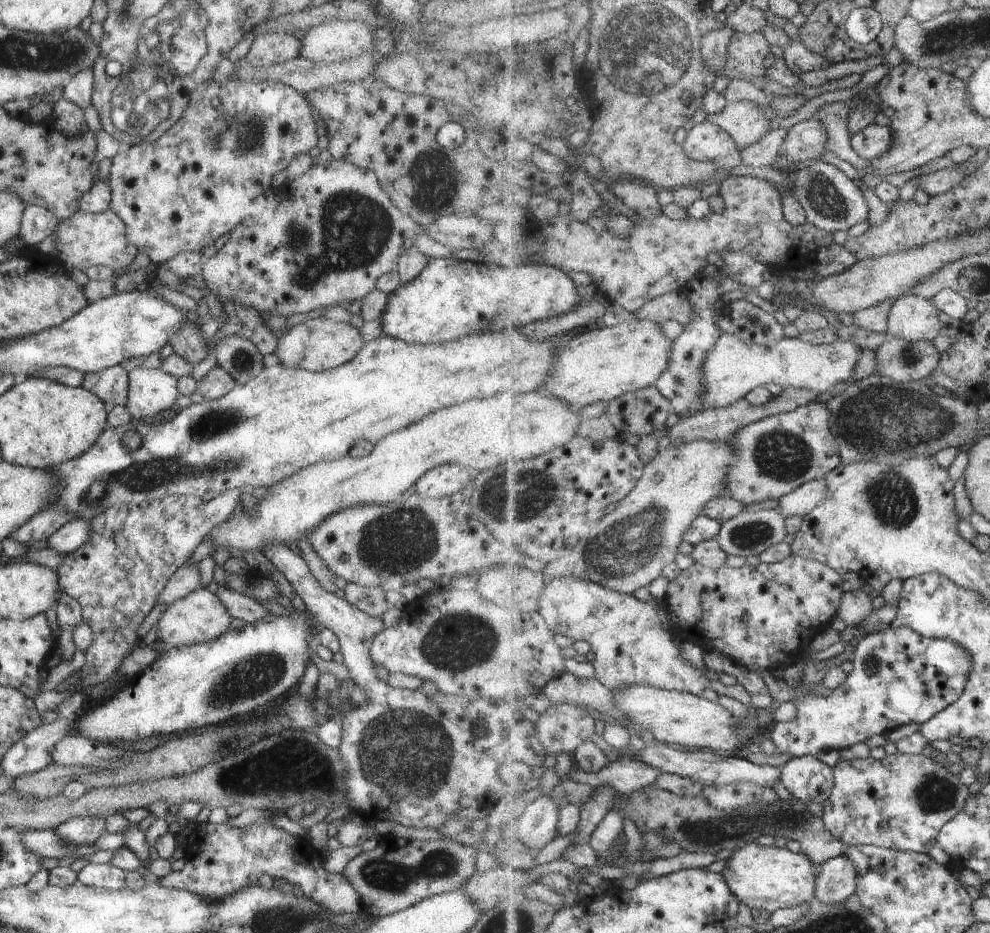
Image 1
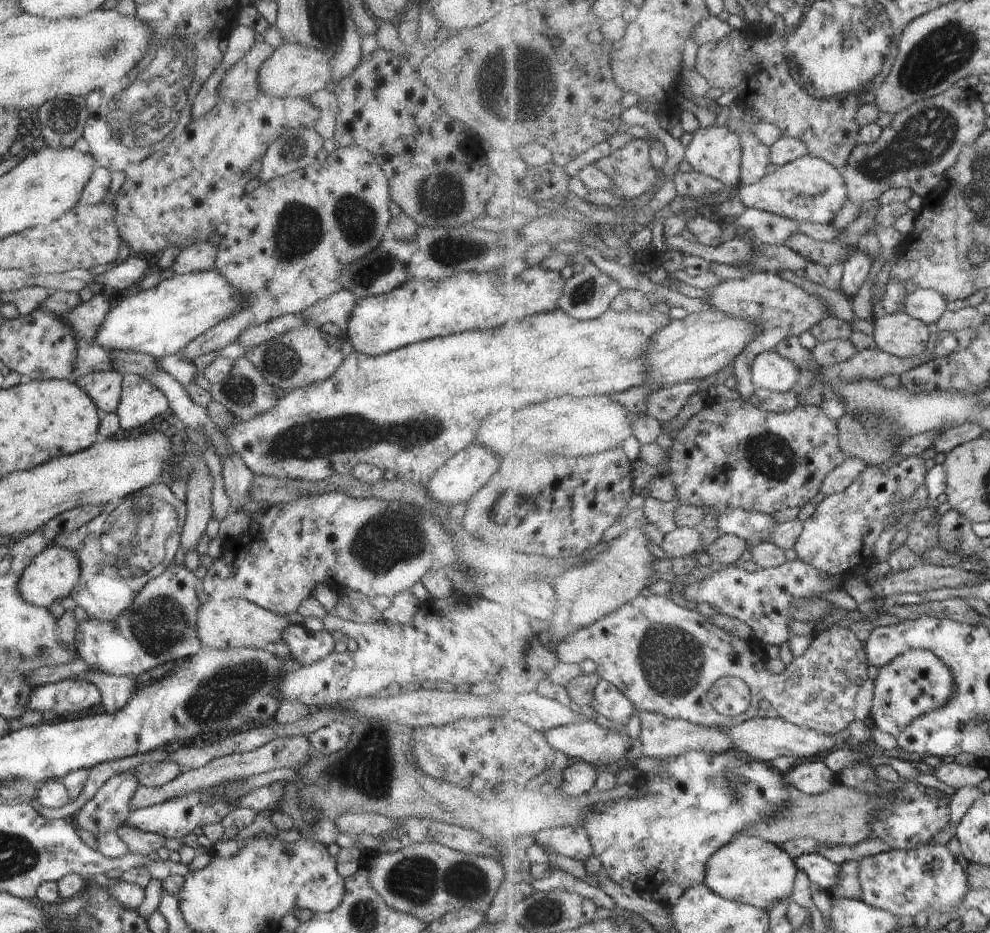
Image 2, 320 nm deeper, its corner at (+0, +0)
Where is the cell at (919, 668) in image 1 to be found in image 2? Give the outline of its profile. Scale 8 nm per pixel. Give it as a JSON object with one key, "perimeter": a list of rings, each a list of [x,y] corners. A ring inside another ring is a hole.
{"perimeter":[[[911,649],[881,667],[873,683],[875,690],[871,700],[870,726],[898,737],[917,717],[947,705],[955,680],[951,670],[933,651]]]}

